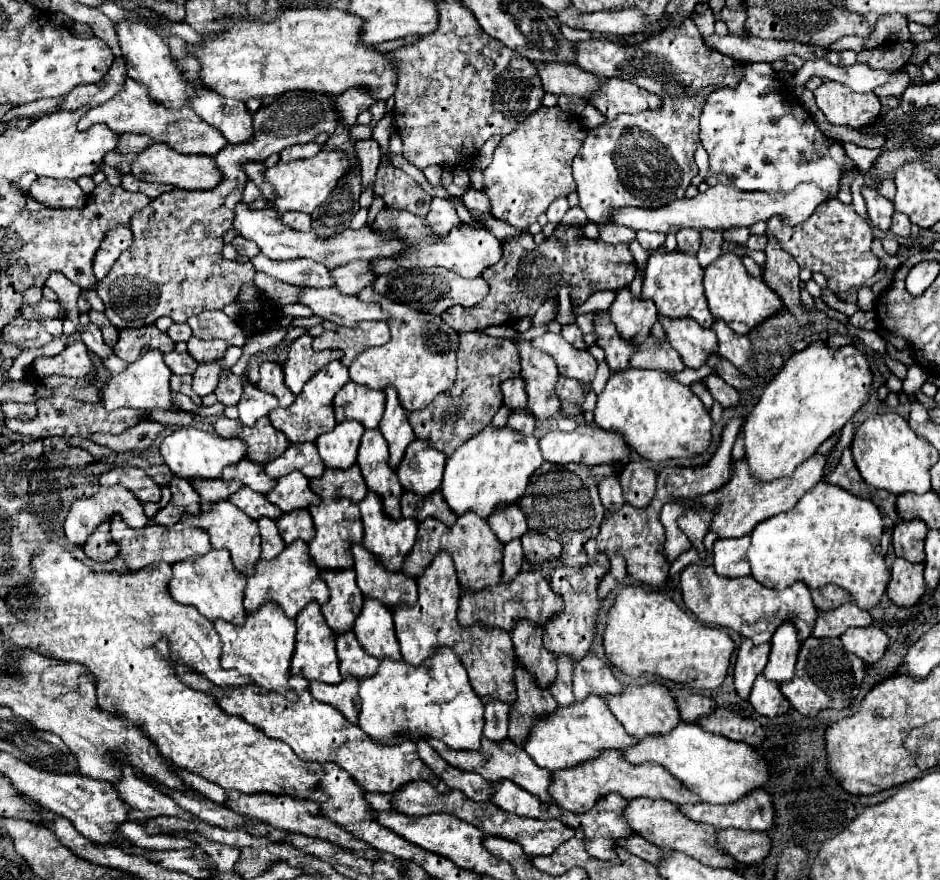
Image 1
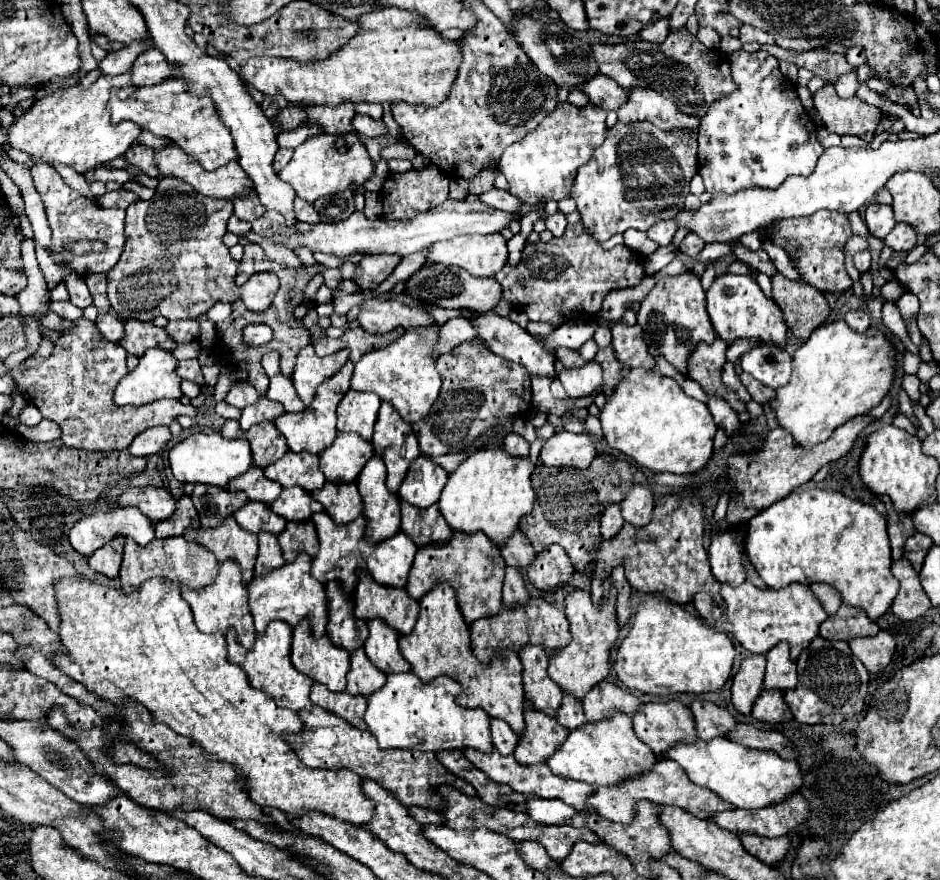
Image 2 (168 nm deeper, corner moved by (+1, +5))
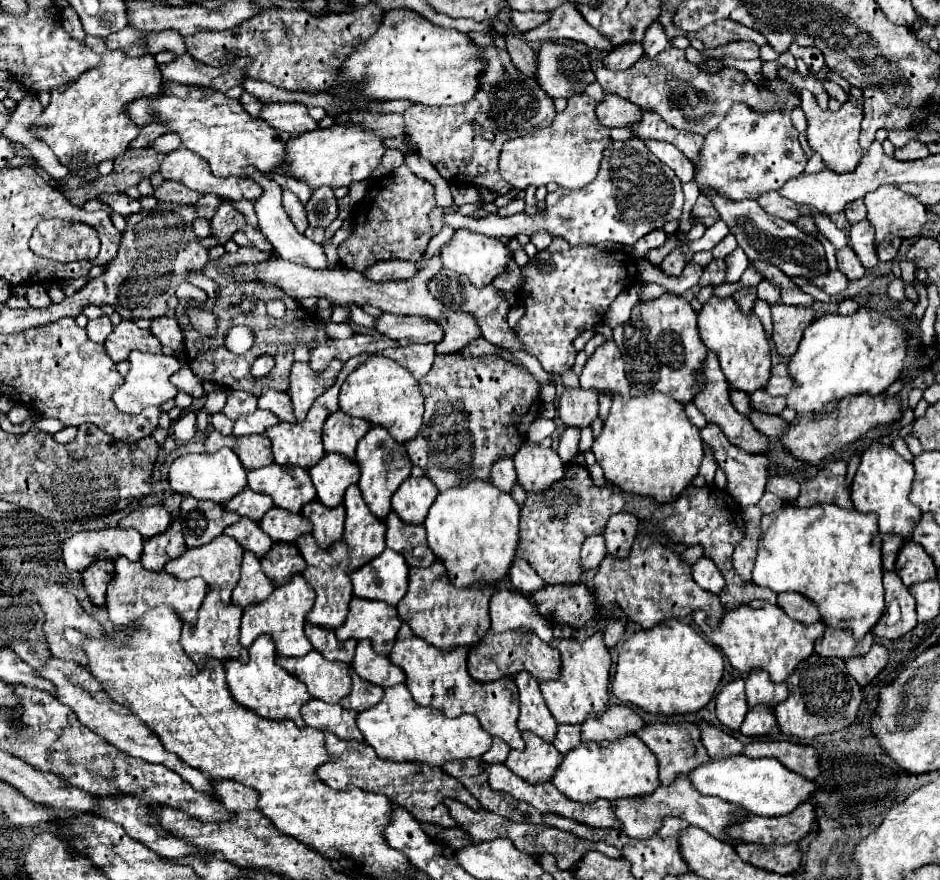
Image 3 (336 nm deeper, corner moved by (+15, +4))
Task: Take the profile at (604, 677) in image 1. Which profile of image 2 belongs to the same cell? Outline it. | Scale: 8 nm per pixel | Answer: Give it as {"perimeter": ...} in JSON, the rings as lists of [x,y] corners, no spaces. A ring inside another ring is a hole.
{"perimeter":[[[602,683],[602,687],[594,687],[586,699],[582,699],[582,707],[586,713],[586,719],[592,723],[612,717],[614,713],[626,713],[634,715],[640,707],[638,697],[630,695],[626,689],[614,685],[614,683]]]}

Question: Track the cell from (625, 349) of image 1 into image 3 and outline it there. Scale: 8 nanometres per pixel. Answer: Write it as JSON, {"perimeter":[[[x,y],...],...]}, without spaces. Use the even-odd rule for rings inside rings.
{"perimeter":[[[730,390],[730,396],[732,396],[732,404],[738,412],[742,414],[748,414],[752,410],[750,406],[750,400],[748,400],[748,394],[746,392],[740,392],[740,390]]]}

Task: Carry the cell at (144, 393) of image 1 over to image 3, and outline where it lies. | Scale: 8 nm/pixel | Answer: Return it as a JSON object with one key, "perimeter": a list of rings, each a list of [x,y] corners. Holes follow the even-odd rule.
{"perimeter":[[[134,350],[130,354],[128,362],[130,362],[130,370],[124,376],[124,384],[120,384],[112,394],[112,400],[120,412],[140,414],[146,406],[150,406],[150,404],[160,406],[166,400],[172,400],[176,396],[178,390],[168,380],[180,368],[180,362],[176,356],[172,356],[172,354],[144,354],[144,352]]]}

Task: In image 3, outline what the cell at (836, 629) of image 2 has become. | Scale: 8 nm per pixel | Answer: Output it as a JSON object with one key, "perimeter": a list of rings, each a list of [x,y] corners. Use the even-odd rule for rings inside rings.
{"perimeter":[[[828,628],[820,640],[816,640],[814,652],[820,656],[838,656],[838,658],[852,658],[852,656],[860,656],[866,654],[872,646],[874,638],[872,634],[866,634],[860,642],[856,642],[852,638],[852,634],[848,630],[842,628]]]}

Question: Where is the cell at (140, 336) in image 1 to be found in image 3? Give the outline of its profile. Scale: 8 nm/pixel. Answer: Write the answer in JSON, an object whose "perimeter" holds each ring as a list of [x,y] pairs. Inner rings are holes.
{"perimeter":[[[122,320],[112,330],[112,334],[104,342],[104,346],[106,346],[108,356],[114,362],[128,360],[128,354],[132,350],[154,352],[154,354],[160,354],[162,352],[162,344],[156,340],[156,336],[152,336],[150,330],[140,330],[136,326],[136,322],[132,322],[132,320]]]}

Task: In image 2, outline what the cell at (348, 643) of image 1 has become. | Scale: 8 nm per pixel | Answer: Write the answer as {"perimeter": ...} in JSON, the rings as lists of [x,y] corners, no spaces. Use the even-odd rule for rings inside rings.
{"perimeter":[[[362,649],[354,651],[354,655],[350,655],[350,673],[348,673],[348,687],[346,691],[350,695],[362,695],[368,697],[374,691],[378,691],[384,683],[386,683],[386,675],[382,675],[382,671],[378,671],[370,659],[366,659],[366,653]]]}

